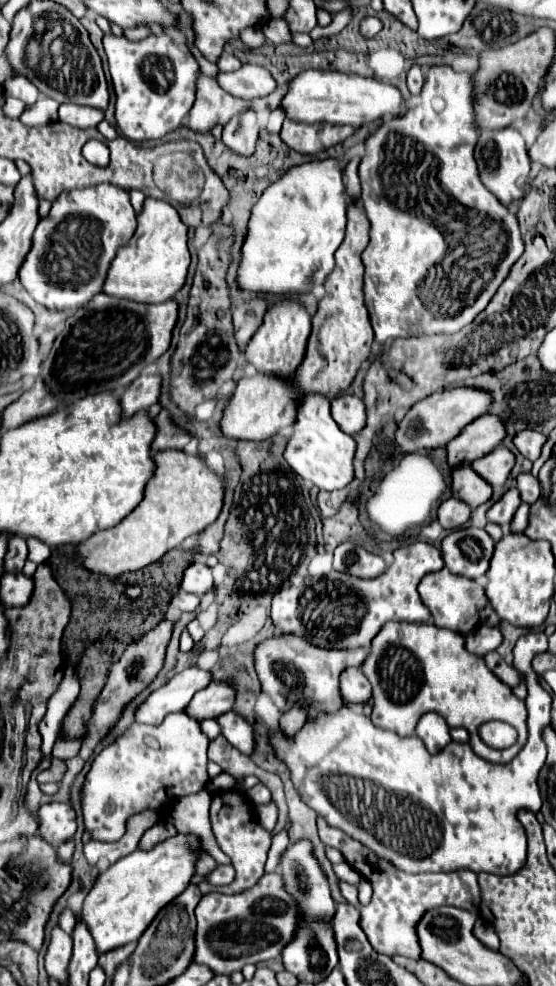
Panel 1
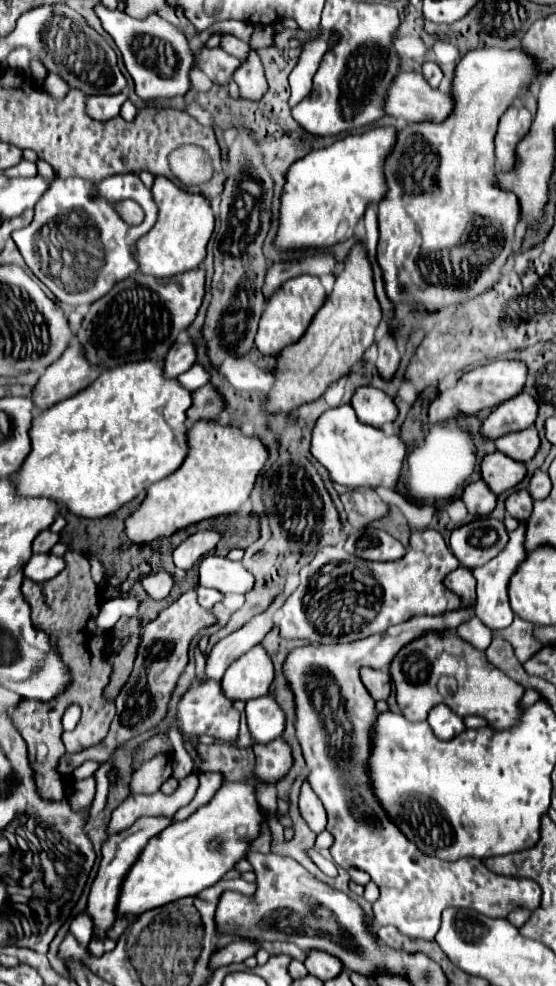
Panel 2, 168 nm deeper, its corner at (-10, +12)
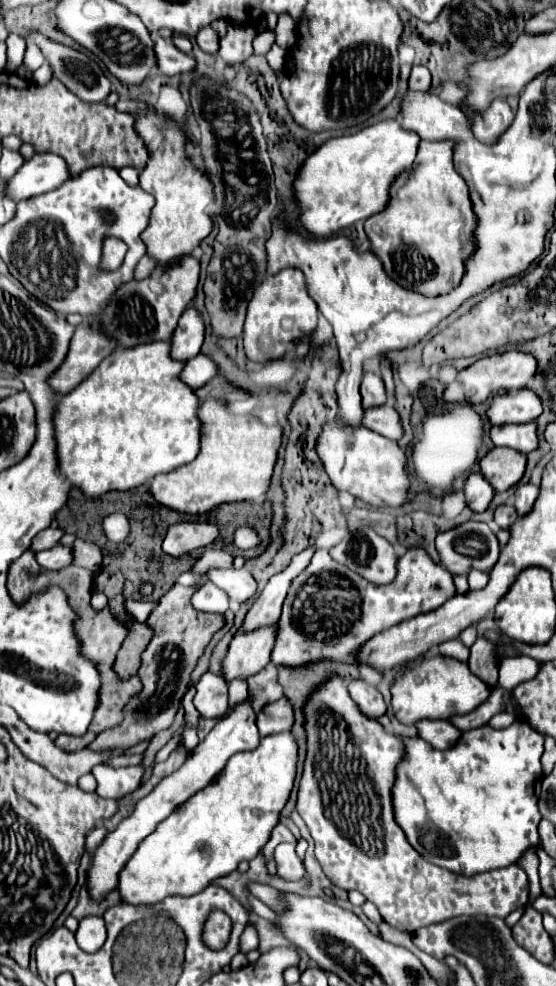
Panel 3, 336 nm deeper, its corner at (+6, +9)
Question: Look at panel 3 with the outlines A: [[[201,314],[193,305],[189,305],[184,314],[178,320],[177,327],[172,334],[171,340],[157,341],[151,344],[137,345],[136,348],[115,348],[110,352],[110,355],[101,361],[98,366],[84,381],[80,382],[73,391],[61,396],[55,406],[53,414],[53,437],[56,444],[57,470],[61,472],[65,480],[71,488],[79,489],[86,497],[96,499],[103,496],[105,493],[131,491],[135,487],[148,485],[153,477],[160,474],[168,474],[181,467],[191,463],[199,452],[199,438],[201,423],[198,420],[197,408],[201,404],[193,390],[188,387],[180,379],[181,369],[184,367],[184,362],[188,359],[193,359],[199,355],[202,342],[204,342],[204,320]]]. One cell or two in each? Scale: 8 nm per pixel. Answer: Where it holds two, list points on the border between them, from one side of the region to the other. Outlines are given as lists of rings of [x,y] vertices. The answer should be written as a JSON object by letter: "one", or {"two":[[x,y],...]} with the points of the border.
{"A":{"two":[[171,340],[168,355],[176,361],[183,362]]}}

